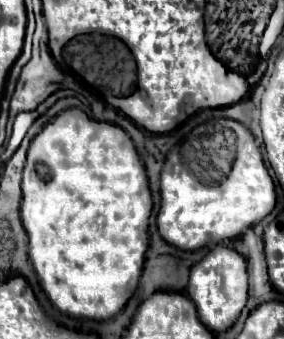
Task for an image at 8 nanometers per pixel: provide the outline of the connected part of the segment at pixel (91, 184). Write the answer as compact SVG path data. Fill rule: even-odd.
M69 108L55 116L31 142L21 188L21 221L29 236L29 260L49 300L69 316L91 320L113 318L137 288L149 240L149 214L153 208L145 166L131 138L119 126L91 120L83 110ZM39 166L45 166L47 172L39 172Z

